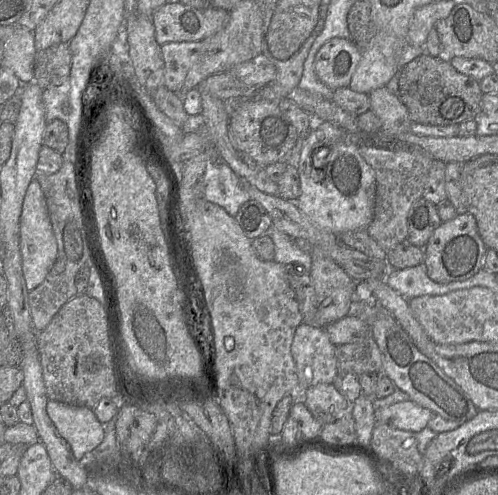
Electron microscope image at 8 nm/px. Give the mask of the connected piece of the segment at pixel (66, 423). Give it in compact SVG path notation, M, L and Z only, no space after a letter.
M48 400L46 410L76 460L83 459L104 440L104 425L98 421L93 409Z

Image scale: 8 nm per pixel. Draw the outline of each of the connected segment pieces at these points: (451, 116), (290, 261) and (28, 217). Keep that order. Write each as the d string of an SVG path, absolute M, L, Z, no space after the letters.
M427 52L416 57L400 69L399 98L407 108L411 122L448 126L475 119L482 113L479 81L458 72L449 62Z
M272 225L266 232L274 243L274 261L283 265L302 265L310 273L312 258L308 251L302 249L296 240L279 231Z
M33 179L24 196L20 216L20 251L22 270L28 291L35 289L46 278L57 258L57 241L55 239L46 199L40 183Z

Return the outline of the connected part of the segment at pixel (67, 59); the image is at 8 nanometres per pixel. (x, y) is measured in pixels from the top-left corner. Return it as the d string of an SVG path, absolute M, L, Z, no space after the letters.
M60 43L36 52L33 81L42 89L59 85L68 78L72 64L68 45Z

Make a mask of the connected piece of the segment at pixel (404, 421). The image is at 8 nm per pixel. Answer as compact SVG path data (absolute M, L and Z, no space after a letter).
M411 400L394 403L374 410L375 423L387 424L397 429L420 432L435 415Z

